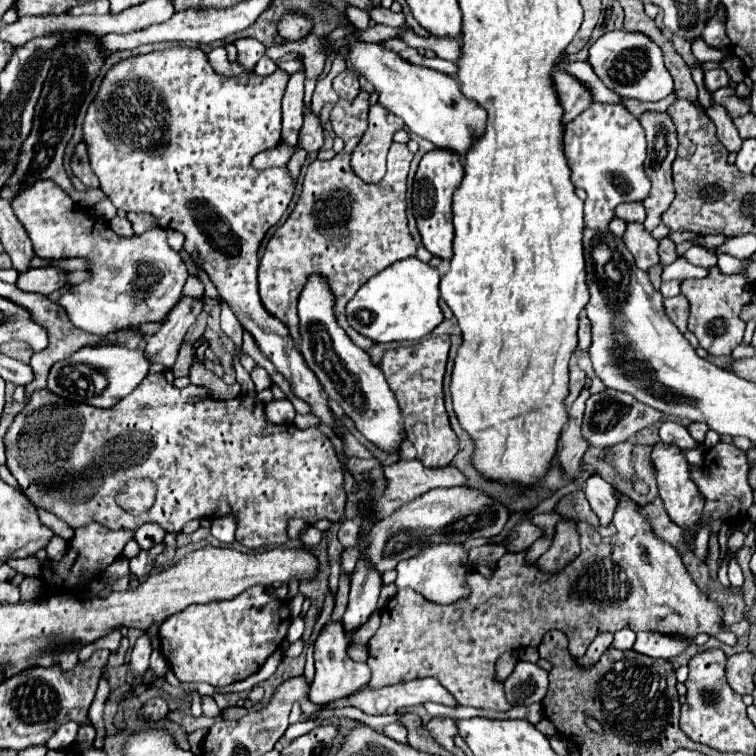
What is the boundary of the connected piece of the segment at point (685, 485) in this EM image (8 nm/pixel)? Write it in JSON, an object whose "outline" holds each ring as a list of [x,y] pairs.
{"outline":[[[657,443],[655,449],[651,451],[651,461],[657,469],[657,485],[659,485],[659,495],[665,503],[665,509],[669,513],[669,517],[681,525],[681,527],[691,527],[699,521],[701,517],[701,509],[703,509],[703,497],[697,491],[695,483],[689,481],[689,463],[685,461],[683,453],[679,447],[675,445],[667,445],[667,443]]]}

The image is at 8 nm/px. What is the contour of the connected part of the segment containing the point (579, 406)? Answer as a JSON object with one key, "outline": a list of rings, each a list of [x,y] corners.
{"outline":[[[585,387],[581,391],[581,395],[575,399],[573,407],[569,409],[569,421],[561,433],[561,451],[559,451],[559,463],[561,467],[569,473],[577,477],[579,471],[579,461],[583,457],[583,453],[587,451],[587,443],[581,439],[581,419],[583,419],[583,411],[585,411],[585,401],[589,399],[589,389]]]}

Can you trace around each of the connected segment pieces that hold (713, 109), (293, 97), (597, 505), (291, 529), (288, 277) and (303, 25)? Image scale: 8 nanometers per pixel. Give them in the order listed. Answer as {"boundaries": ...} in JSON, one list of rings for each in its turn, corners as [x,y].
{"boundaries":[[[[713,103],[711,107],[705,109],[705,113],[707,113],[707,115],[713,119],[713,123],[717,125],[717,139],[725,145],[725,149],[727,149],[727,151],[739,151],[743,139],[739,137],[737,129],[735,129],[735,125],[733,125],[733,119],[727,115],[727,111],[725,111],[721,105]]],[[[303,71],[293,73],[283,97],[283,127],[281,141],[289,147],[297,145],[297,137],[303,125]]],[[[593,475],[585,483],[585,495],[587,495],[591,509],[601,519],[601,525],[609,525],[611,523],[609,513],[613,513],[617,509],[617,503],[611,503],[609,487],[595,487],[595,475]]],[[[292,519],[288,523],[287,534],[289,538],[299,538],[301,533],[309,528],[309,525],[301,519]]],[[[361,91],[355,101],[337,101],[333,111],[331,111],[331,125],[337,137],[345,141],[345,149],[337,153],[329,161],[319,161],[315,159],[305,173],[303,181],[303,191],[299,201],[295,203],[295,209],[287,217],[287,221],[275,231],[271,241],[267,243],[265,255],[261,257],[259,263],[259,295],[265,305],[265,309],[281,319],[289,333],[293,335],[295,343],[299,345],[299,333],[297,333],[297,299],[299,293],[307,281],[309,273],[323,273],[335,293],[335,315],[339,325],[347,331],[349,321],[345,317],[345,305],[353,299],[357,289],[373,275],[377,275],[381,269],[387,265],[413,257],[417,253],[417,245],[407,229],[407,217],[405,217],[405,193],[407,193],[407,173],[409,173],[409,163],[413,159],[413,153],[403,145],[403,143],[393,143],[389,149],[387,157],[387,173],[377,185],[367,185],[361,181],[353,169],[349,167],[349,155],[357,145],[357,135],[363,135],[367,129],[367,113],[369,113],[369,93]]],[[[283,15],[279,23],[279,35],[285,37],[287,41],[297,41],[309,33],[311,25],[313,23],[301,15]]]]}

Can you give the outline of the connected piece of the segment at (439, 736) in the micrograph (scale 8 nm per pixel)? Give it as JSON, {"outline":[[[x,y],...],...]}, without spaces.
{"outline":[[[431,719],[427,723],[427,731],[431,733],[431,737],[441,745],[445,747],[447,751],[453,753],[455,745],[453,745],[453,739],[457,735],[457,721],[453,719]]]}

